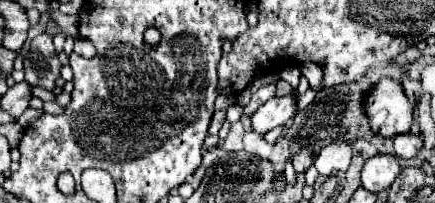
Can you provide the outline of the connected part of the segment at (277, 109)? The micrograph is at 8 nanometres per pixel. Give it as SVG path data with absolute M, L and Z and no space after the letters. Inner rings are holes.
M294 94L284 98L270 98L252 114L252 130L266 134L276 126L286 124L294 116Z

